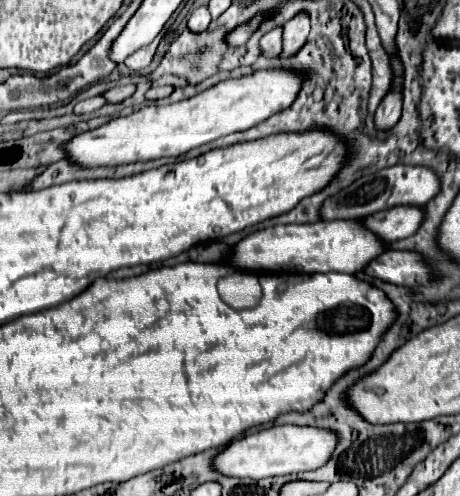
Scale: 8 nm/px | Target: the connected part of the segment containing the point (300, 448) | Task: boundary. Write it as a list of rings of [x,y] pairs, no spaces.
[[[292,424],[272,426],[234,440],[224,452],[220,452],[214,458],[214,466],[226,476],[252,478],[252,480],[282,474],[300,474],[322,468],[332,458],[336,444],[338,444],[336,432],[326,428],[292,426]]]

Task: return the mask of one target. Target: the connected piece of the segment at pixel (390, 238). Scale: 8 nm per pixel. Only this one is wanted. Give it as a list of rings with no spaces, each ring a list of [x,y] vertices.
[[[396,206],[384,212],[362,218],[362,222],[384,242],[394,242],[408,238],[418,232],[420,224],[426,218],[426,210],[418,206]]]

